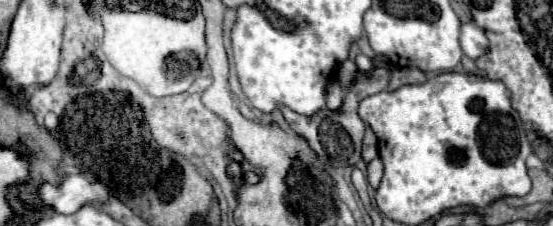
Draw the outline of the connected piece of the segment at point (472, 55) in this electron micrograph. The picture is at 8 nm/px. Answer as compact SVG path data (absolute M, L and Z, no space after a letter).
M475 23L461 25L461 49L469 59L479 59L489 51L489 41L485 37L485 31L479 29Z

